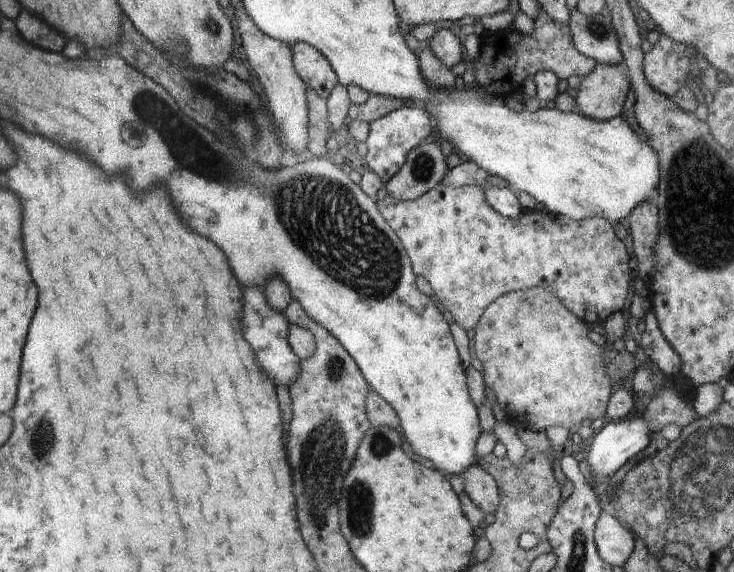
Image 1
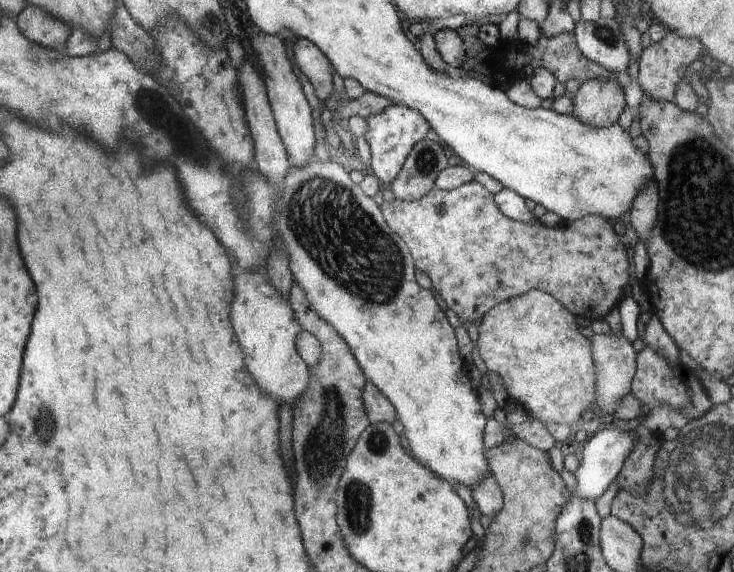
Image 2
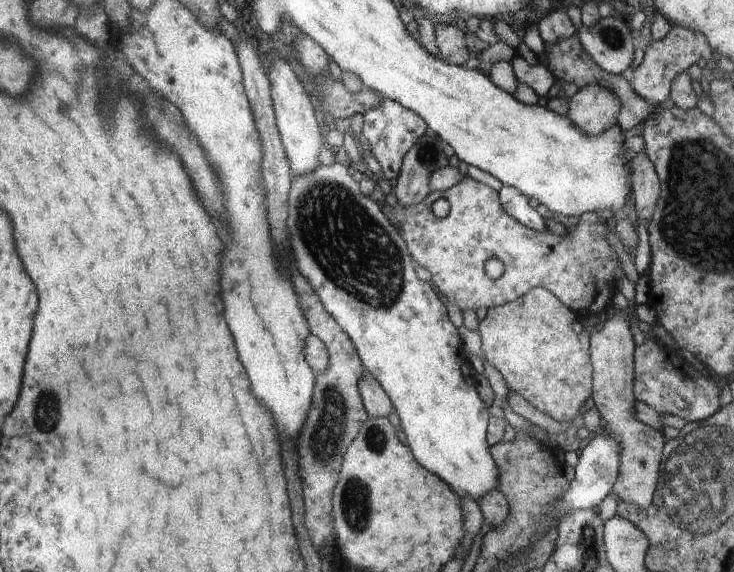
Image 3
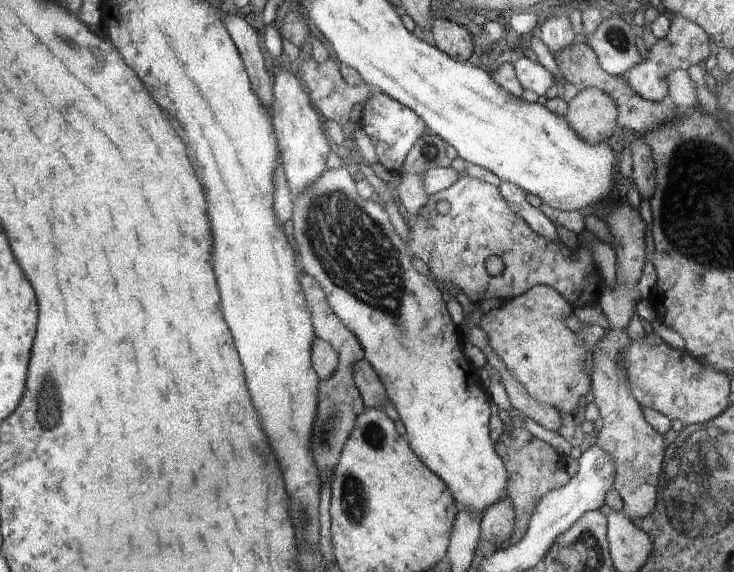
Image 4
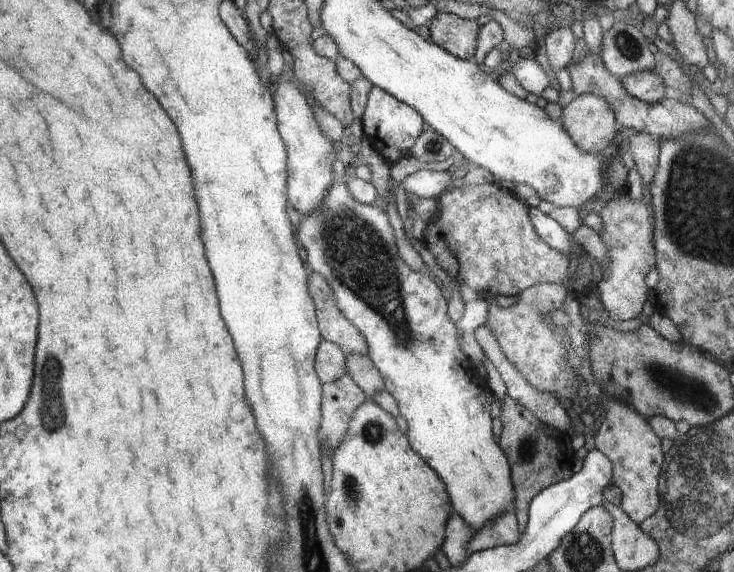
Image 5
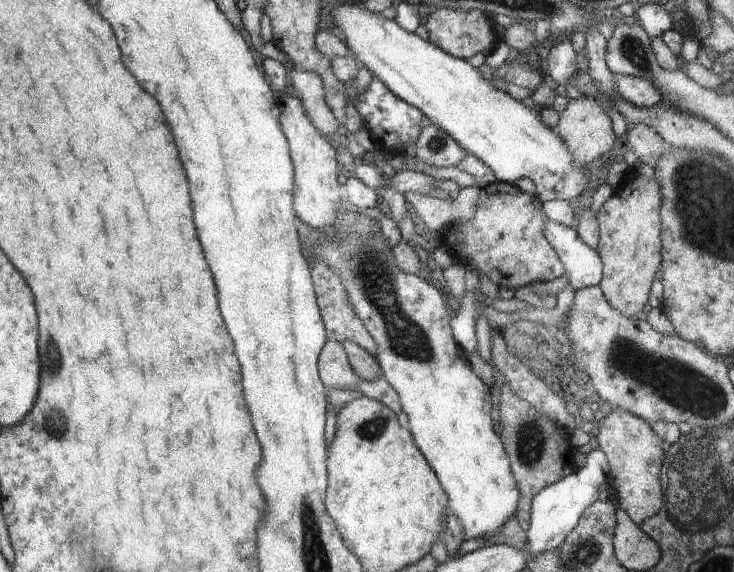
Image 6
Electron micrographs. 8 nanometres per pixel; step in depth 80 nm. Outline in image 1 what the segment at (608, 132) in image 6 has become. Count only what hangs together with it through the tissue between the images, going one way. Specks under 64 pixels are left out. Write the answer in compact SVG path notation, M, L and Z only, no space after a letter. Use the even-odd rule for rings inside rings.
M598 64L592 74L582 78L575 99L576 112L598 122L621 116L631 87L622 71L623 67Z

